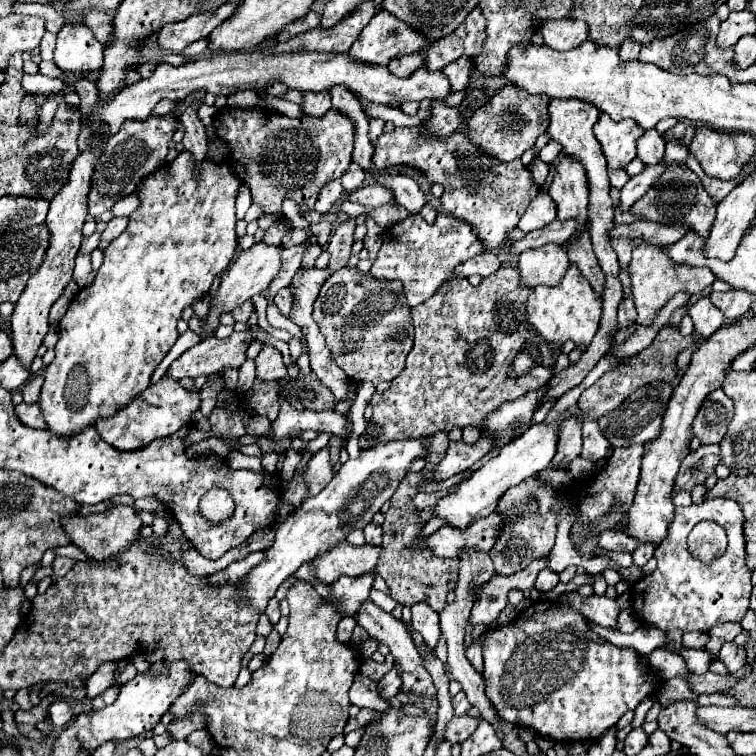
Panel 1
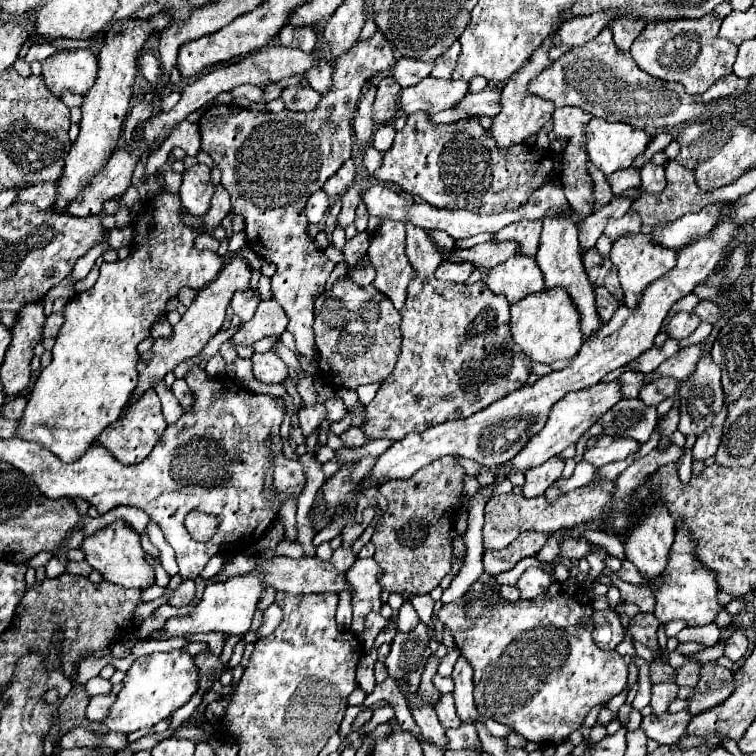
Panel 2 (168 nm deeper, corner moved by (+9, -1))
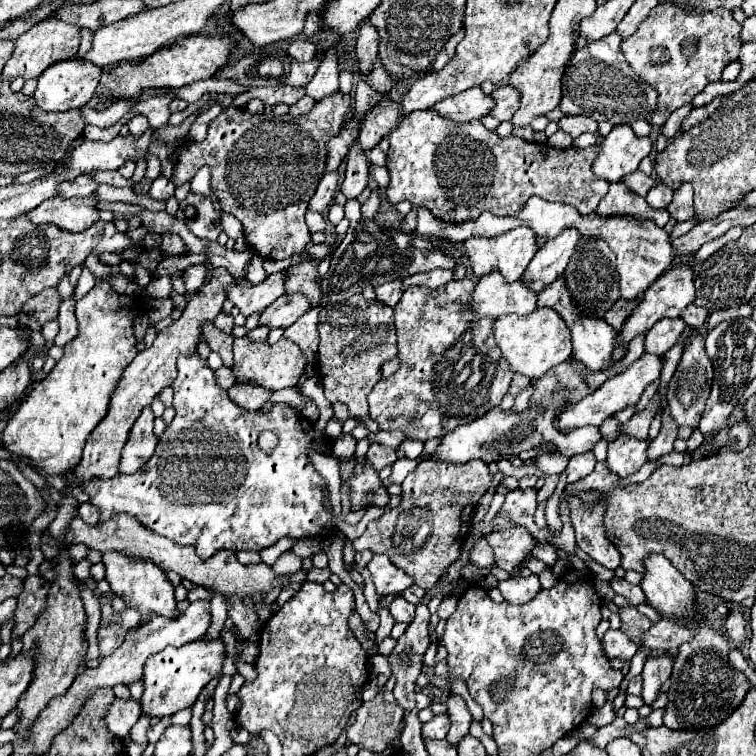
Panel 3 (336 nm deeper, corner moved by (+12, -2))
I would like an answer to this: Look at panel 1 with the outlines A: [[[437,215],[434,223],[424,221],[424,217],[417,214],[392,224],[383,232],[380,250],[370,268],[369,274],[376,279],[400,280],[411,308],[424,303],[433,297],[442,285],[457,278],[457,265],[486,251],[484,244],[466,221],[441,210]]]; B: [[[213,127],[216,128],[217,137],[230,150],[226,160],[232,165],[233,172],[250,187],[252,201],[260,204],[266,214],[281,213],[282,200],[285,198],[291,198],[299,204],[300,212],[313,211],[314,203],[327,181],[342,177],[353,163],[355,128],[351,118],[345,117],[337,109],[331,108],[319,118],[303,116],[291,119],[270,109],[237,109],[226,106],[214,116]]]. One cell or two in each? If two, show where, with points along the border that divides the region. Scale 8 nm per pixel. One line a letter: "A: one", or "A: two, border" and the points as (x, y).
A: one
B: one

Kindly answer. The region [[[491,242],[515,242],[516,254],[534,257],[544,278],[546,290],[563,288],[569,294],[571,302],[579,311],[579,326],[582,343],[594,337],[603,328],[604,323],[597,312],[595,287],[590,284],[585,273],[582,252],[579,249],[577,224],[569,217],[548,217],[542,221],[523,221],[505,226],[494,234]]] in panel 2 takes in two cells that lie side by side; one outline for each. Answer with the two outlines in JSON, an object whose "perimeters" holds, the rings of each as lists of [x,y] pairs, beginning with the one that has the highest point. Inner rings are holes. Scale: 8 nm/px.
{"perimeters":[[[[548,217],[542,220],[542,231],[539,241],[539,251],[534,256],[544,278],[546,290],[563,288],[569,294],[571,302],[579,311],[579,326],[582,343],[594,337],[603,328],[604,323],[597,312],[595,287],[590,284],[585,273],[582,252],[579,249],[577,224],[569,217]]],[[[523,221],[505,226],[494,234],[491,242],[515,242],[516,254],[534,257],[539,251],[539,241],[542,231],[542,221]]]]}

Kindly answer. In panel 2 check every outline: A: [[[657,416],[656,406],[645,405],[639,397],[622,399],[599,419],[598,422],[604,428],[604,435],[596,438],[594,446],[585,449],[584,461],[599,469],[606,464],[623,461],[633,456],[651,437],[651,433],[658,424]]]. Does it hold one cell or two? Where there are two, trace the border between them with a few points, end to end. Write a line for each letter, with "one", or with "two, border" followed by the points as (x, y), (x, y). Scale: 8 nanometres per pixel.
A: two, border (604, 435), (632, 437), (641, 444)

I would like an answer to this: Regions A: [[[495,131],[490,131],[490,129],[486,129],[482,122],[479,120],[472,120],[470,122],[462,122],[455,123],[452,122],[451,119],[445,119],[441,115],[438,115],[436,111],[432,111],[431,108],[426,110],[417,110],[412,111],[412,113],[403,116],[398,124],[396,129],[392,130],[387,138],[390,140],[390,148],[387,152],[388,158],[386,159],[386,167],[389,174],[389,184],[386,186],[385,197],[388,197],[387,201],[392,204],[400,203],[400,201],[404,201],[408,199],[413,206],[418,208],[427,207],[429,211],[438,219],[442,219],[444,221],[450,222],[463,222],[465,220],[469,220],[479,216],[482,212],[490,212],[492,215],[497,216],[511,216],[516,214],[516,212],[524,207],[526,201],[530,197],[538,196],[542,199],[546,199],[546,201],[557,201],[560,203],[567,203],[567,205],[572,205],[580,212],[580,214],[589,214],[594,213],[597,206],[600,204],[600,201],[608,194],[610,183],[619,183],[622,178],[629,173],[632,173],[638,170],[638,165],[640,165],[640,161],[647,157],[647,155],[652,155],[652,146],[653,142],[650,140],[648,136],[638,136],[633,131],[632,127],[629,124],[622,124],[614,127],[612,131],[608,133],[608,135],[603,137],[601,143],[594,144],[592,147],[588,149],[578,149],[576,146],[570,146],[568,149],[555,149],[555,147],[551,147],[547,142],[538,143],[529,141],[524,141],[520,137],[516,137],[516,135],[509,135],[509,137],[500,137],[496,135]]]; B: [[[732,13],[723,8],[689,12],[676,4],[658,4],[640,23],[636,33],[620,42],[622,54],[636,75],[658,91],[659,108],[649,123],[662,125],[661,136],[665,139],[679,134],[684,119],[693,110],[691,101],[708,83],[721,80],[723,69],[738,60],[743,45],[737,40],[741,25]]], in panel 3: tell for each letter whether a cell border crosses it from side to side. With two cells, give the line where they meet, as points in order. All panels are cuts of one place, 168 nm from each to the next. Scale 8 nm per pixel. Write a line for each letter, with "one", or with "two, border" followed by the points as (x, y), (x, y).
A: two, border (599, 144), (590, 168), (609, 183)
B: two, border (690, 103), (688, 102), (676, 108), (667, 117), (663, 125)

